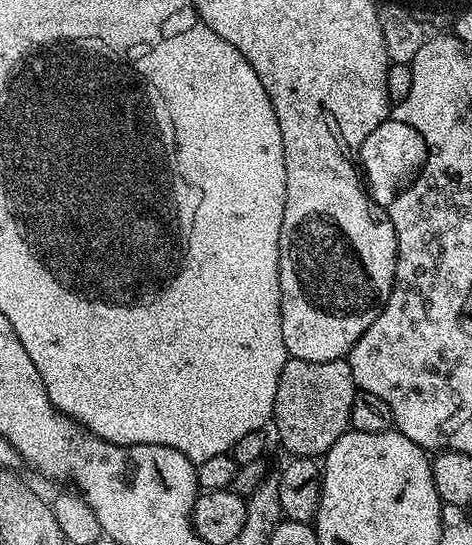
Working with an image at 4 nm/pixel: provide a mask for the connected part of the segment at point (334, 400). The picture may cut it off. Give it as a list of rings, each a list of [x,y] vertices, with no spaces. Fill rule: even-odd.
[[[287,357],[280,372],[280,384],[276,384],[274,417],[272,426],[278,429],[278,438],[287,450],[287,455],[295,458],[321,459],[340,440],[340,436],[350,429],[350,413],[356,387],[352,380],[352,368],[346,358],[336,360],[300,360]]]

